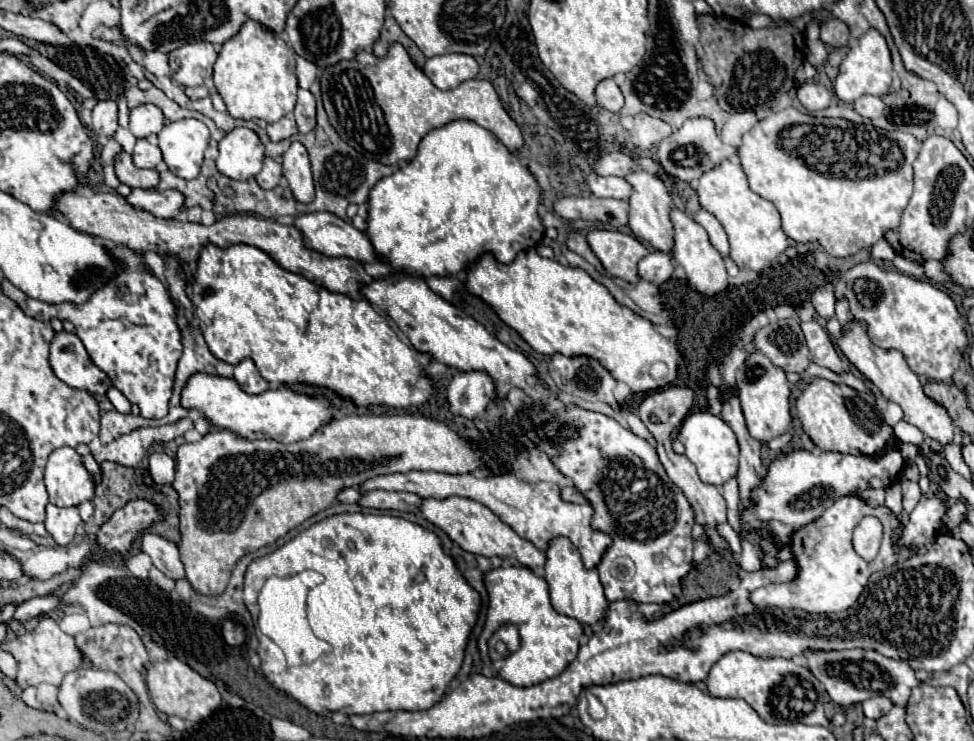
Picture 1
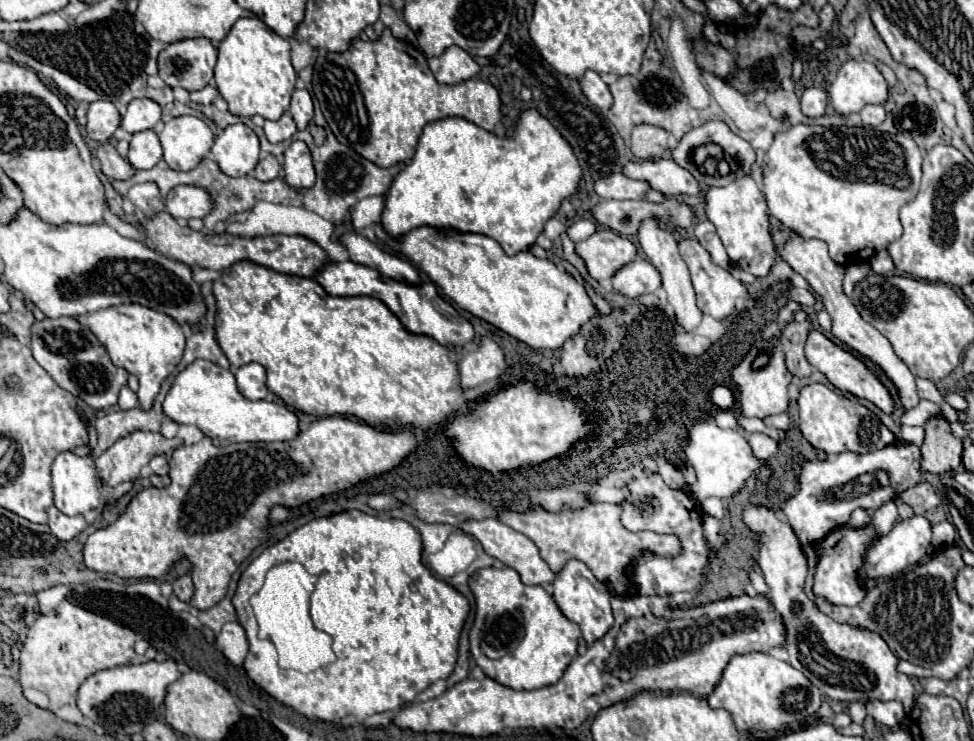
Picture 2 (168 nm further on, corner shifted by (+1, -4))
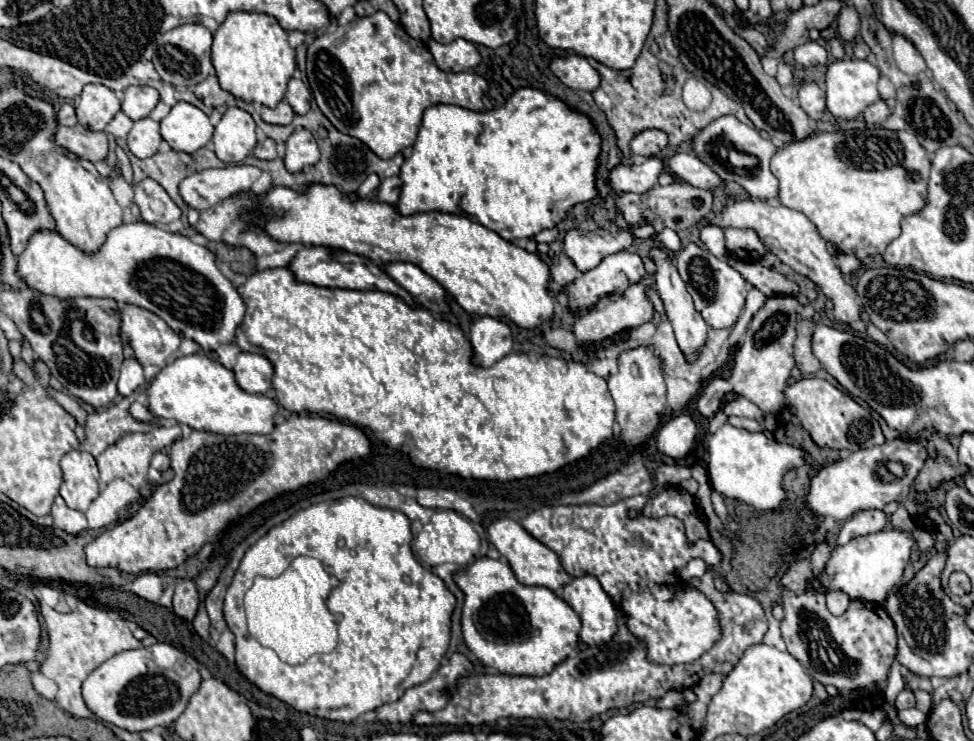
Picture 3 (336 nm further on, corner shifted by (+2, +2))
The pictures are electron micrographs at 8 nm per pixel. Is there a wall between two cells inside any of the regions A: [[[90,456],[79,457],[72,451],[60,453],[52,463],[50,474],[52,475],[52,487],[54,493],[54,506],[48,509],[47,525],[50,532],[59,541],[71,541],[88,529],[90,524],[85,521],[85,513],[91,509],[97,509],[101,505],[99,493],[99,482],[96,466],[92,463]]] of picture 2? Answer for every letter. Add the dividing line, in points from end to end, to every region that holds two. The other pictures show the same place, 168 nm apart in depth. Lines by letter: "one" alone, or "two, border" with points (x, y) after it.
A: two, border (54, 506), (66, 514), (80, 514), (82, 516)

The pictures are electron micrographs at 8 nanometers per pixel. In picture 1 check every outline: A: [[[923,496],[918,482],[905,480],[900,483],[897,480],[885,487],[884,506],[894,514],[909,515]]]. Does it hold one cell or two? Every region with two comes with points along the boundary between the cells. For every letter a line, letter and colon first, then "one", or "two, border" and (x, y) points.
A: two, border (901, 483), (902, 498), (903, 512)

